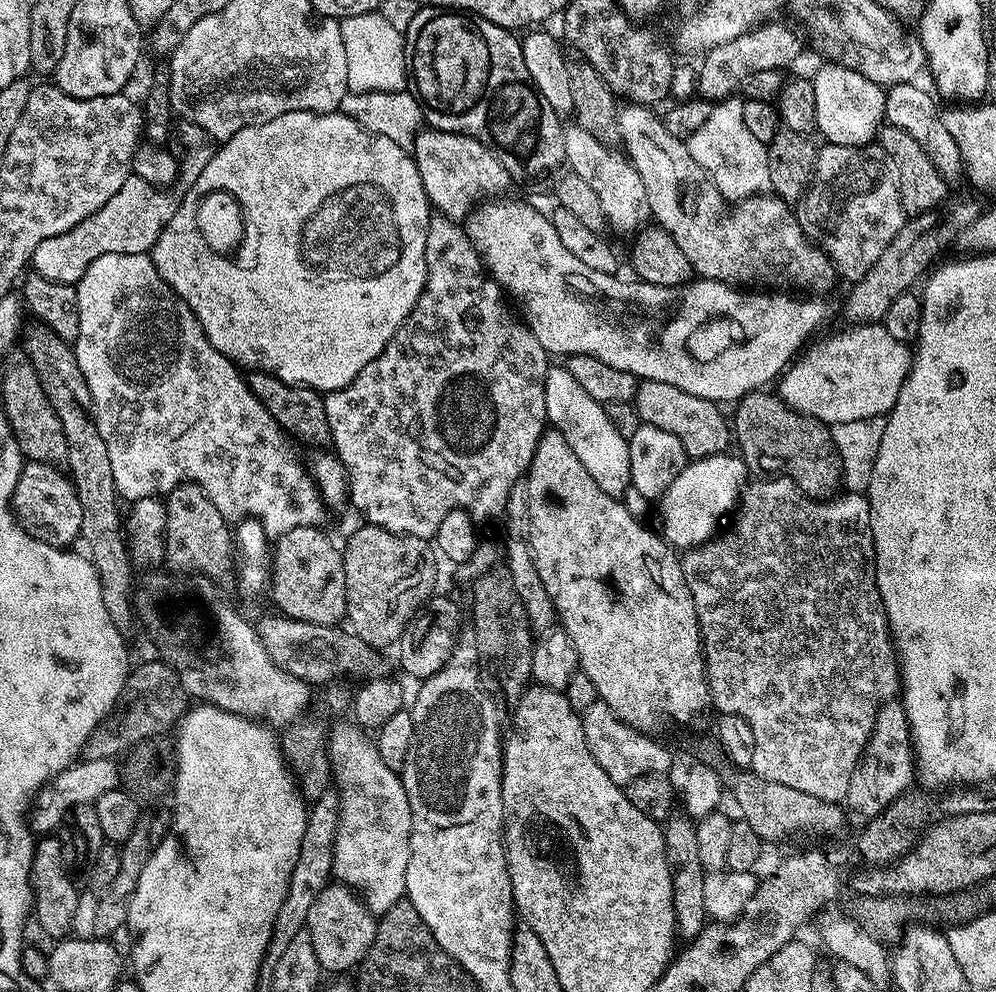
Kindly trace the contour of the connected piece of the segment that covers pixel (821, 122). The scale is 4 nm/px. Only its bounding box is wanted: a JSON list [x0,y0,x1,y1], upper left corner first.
[811,62,885,146]

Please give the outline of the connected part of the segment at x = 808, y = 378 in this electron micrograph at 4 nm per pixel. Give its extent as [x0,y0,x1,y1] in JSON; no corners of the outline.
[778,322,913,426]

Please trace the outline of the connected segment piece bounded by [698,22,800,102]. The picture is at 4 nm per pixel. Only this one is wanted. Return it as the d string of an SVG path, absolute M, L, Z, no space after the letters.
M761 23L746 34L734 38L734 42L726 42L703 53L701 60L704 61L698 64L698 92L703 99L719 102L739 89L742 78L746 78L746 74L774 68L788 70L788 67L799 58L799 34L788 24L772 23Z

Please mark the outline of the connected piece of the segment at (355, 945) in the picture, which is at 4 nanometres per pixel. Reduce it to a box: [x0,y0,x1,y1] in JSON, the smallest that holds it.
[306,882,377,973]

